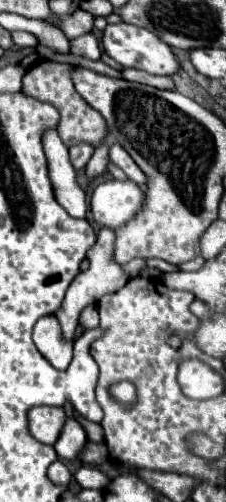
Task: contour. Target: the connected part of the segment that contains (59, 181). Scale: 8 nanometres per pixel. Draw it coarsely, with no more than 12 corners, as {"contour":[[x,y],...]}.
{"contour":[[55,129],[43,147],[57,203],[75,219],[87,217],[69,149]]}

